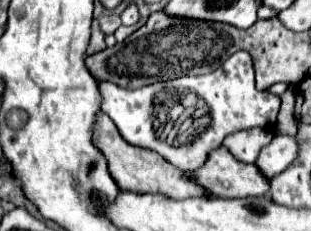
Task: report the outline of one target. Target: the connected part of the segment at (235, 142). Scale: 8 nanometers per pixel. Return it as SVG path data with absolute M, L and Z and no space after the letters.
M247 129L247 131L237 131L229 137L225 137L223 145L241 163L255 163L263 145L269 145L273 137L275 135L273 135L271 129L265 129L265 131L263 129Z

